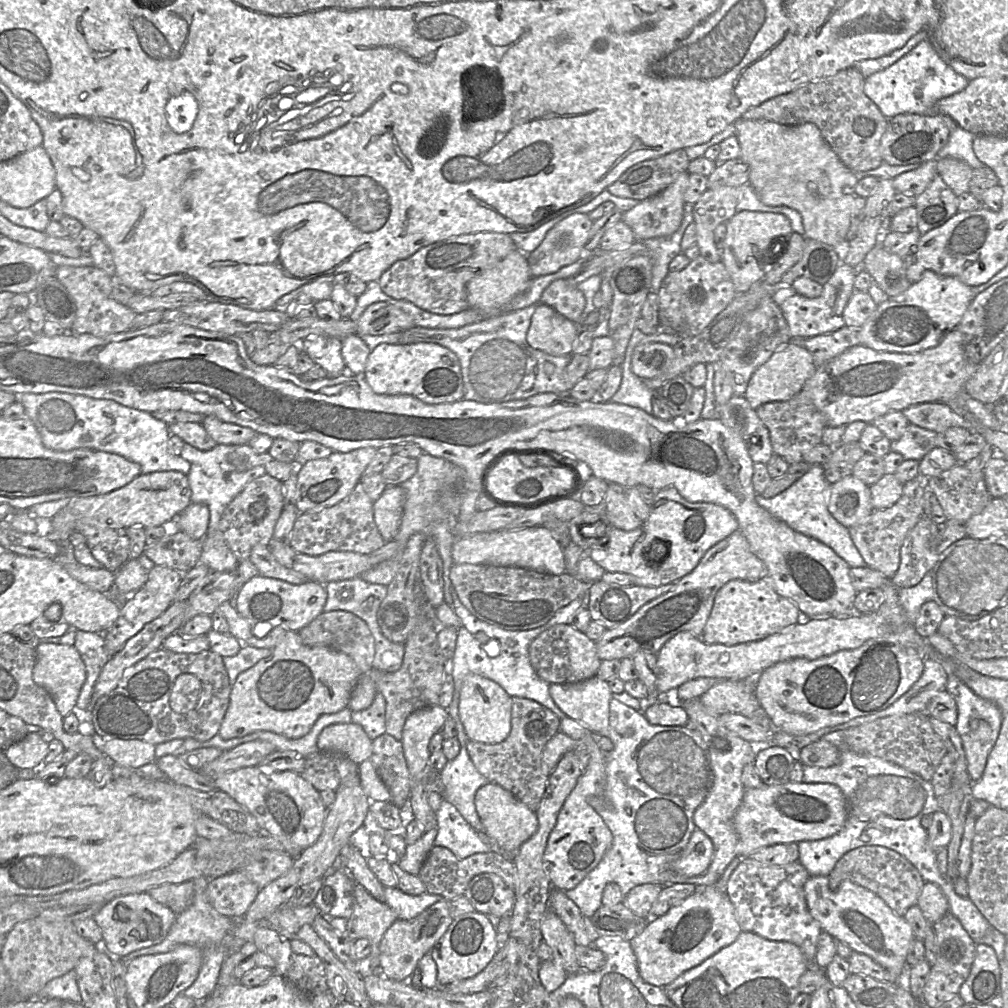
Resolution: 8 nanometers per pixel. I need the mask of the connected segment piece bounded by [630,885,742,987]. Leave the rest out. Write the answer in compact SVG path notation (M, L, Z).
M707 885L699 887L665 915L650 918L646 928L630 941L630 945L641 978L648 984L666 987L685 971L733 943L741 932L735 908L727 893L715 885Z

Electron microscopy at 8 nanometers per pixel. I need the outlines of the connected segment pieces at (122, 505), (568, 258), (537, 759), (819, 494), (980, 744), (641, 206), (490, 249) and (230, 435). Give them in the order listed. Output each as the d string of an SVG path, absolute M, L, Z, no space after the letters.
M178 471L140 474L127 485L108 494L70 498L69 503L51 518L51 532L47 537L56 542L68 542L70 534L75 530L75 522L81 517L92 517L114 529L134 526L169 527L190 503L191 488L187 475Z
M574 212L557 222L546 234L540 245L526 256L532 277L552 274L581 259L584 245L593 221L587 214Z
M512 697L511 731L508 737L498 744L469 740L469 757L489 783L503 787L531 811L536 812L546 791L550 774L543 770L542 753L548 741L560 731L560 721L556 714L536 701Z
M813 465L807 473L783 492L771 498L756 494L755 500L759 506L794 531L830 547L850 568L867 567L850 537L848 528L840 524L828 510L828 494L831 485L825 479L823 466Z
M949 674L946 690L954 697L957 704L955 726L962 739L968 773L972 781L977 781L983 775L988 755L998 738L1002 724L1001 710L995 703L976 695L954 674Z
M687 171L680 173L663 191L623 212L622 220L634 232L635 241L667 237L678 230L683 219L688 179Z
M478 232L446 238L422 247L413 255L392 264L378 279L382 292L396 300L408 301L415 306L439 315L452 315L469 308L467 283L480 271L489 269L516 250L507 233Z
M212 415L205 416L201 425L217 444L248 444L257 434L249 427L224 422Z

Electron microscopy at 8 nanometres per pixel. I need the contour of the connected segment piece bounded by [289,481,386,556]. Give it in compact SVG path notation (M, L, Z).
M359 481L352 492L336 505L299 513L289 537L290 547L298 553L319 556L327 552L371 554L386 542L374 521L374 502Z

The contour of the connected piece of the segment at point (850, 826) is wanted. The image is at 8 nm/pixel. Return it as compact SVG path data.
M844 730L830 732L821 739L838 748L840 762L827 768L803 765L803 782L836 785L846 800L847 819L844 827L828 838L798 842L798 862L810 876L828 876L837 861L852 849L869 845L892 849L910 861L925 882L935 883L941 888L947 897L949 912L960 921L976 944L981 943L982 938L994 927L968 897L957 895L953 883L940 873L938 851L930 847L927 830L921 826L923 815L933 814L940 809L931 781L882 758L851 751L845 742Z

